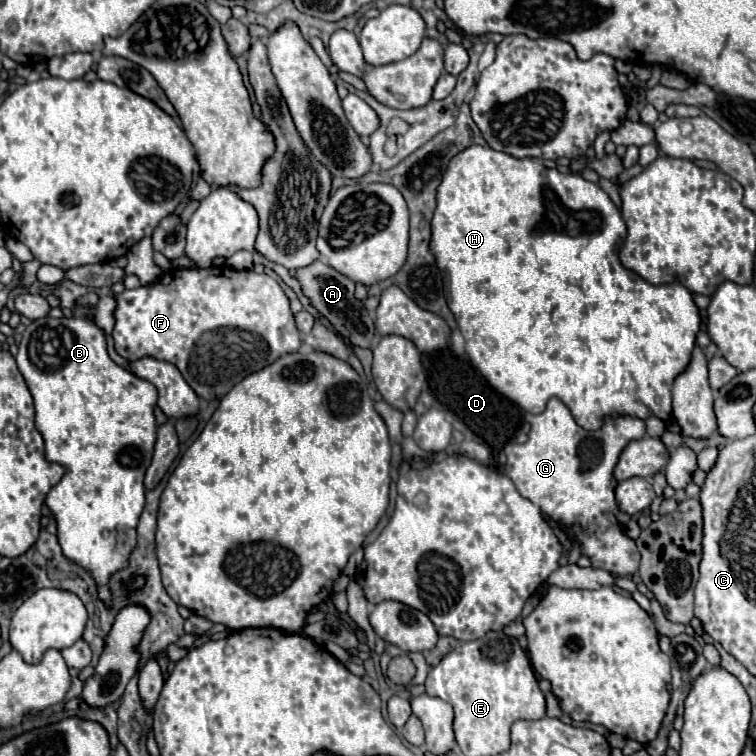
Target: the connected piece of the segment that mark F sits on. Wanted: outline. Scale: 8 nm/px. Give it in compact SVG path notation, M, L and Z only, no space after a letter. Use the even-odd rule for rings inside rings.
M229 266L191 270L173 268L151 286L123 290L121 294L113 294L113 298L117 302L113 310L115 350L125 360L153 356L157 360L173 362L181 370L187 384L203 400L221 398L237 382L273 364L277 358L295 352L301 344L293 314L289 314L289 300L281 286L271 276L257 274L253 270L233 270Z

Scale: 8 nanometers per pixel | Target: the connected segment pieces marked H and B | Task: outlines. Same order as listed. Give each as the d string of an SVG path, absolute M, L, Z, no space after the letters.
M477 144L461 150L449 160L441 184L437 186L437 208L431 220L429 250L435 256L437 268L449 280L444 291L445 299L465 338L468 359L499 394L507 396L531 414L541 414L549 398L557 396L571 410L577 424L585 430L595 430L601 426L603 416L613 414L629 414L635 418L659 416L663 420L671 418L671 384L691 360L691 350L695 346L695 334L699 330L701 318L691 292L679 280L655 286L619 262L617 252L623 246L625 234L625 222L611 198L597 184L581 178L579 174L561 174L555 168L545 168L543 162L537 162L533 158L513 158L505 152Z
M39 318L39 320L33 320L27 330L23 332L23 338L19 342L19 352L15 356L15 362L19 366L19 372L23 374L25 378L25 384L33 396L33 402L35 402L35 426L37 430L41 432L43 440L45 440L45 456L49 462L57 462L61 464L67 472L63 474L63 478L47 492L47 506L53 514L53 520L57 524L57 540L59 540L59 546L63 550L63 556L67 560L71 560L73 564L85 568L91 578L97 582L97 596L99 600L111 608L113 602L111 602L111 590L109 590L109 578L111 574L123 570L129 566L129 556L131 552L135 550L137 546L137 522L139 522L139 516L143 512L143 506L145 506L145 486L143 486L143 478L145 478L145 470L149 468L151 464L151 456L153 456L153 446L155 446L155 434L157 434L157 422L155 422L155 416L153 416L153 408L157 404L157 388L147 382L147 380L141 380L137 378L135 374L131 374L129 370L117 366L109 354L107 354L107 344L105 344L105 334L101 328L97 328L93 322L89 320L83 320L83 318Z

